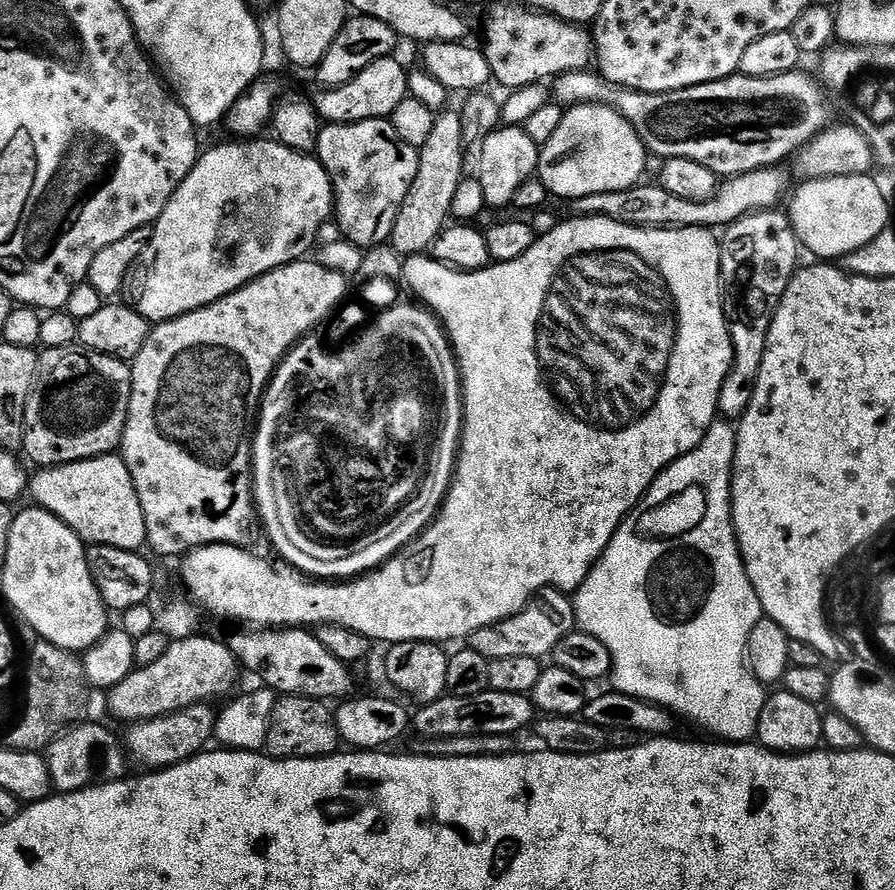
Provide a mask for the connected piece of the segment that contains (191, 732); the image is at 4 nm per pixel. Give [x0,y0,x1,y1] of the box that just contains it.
[126,702,217,770]

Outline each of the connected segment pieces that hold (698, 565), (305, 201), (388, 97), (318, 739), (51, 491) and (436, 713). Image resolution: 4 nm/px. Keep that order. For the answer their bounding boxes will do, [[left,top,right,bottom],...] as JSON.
[[574,418,766,742],[138,138,334,322],[314,56,410,124],[267,695,342,760],[30,455,148,552],[414,688,538,738]]

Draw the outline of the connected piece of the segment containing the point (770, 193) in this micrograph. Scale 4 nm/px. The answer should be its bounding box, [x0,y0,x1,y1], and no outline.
[570,166,789,229]

